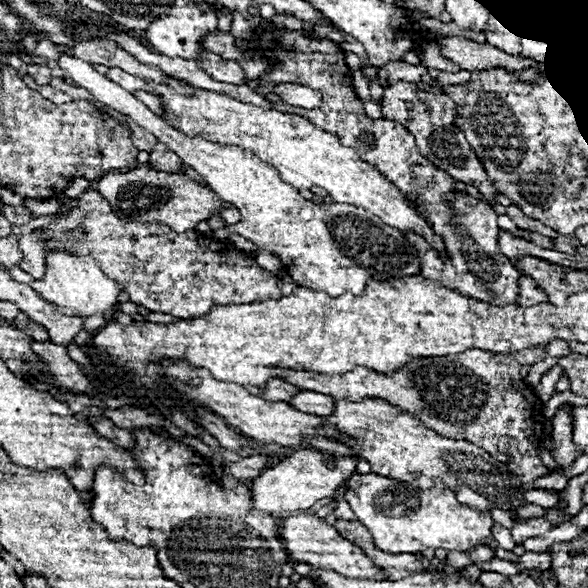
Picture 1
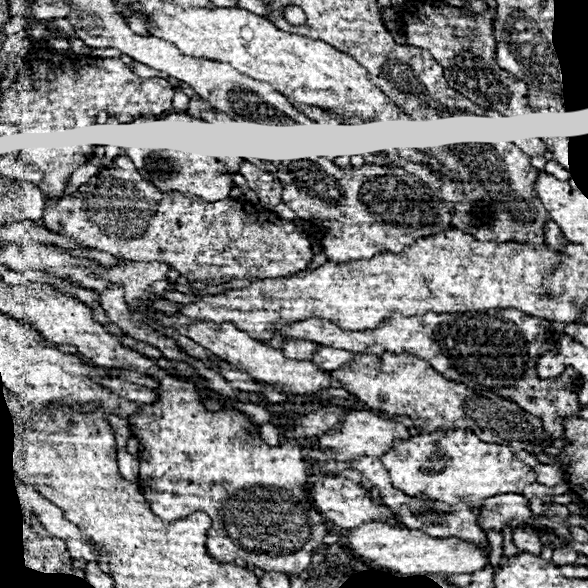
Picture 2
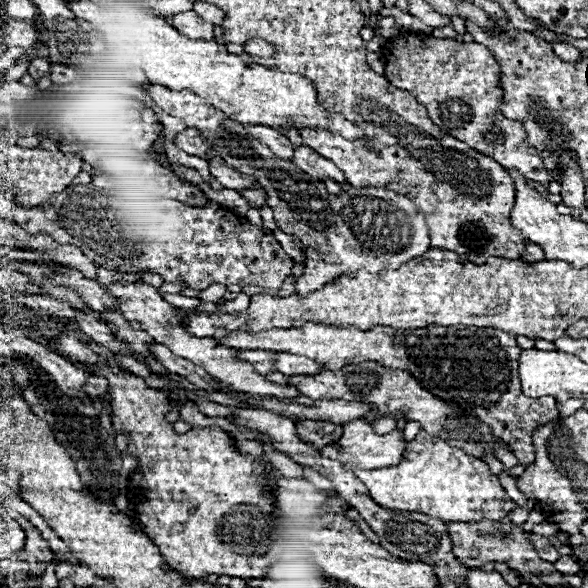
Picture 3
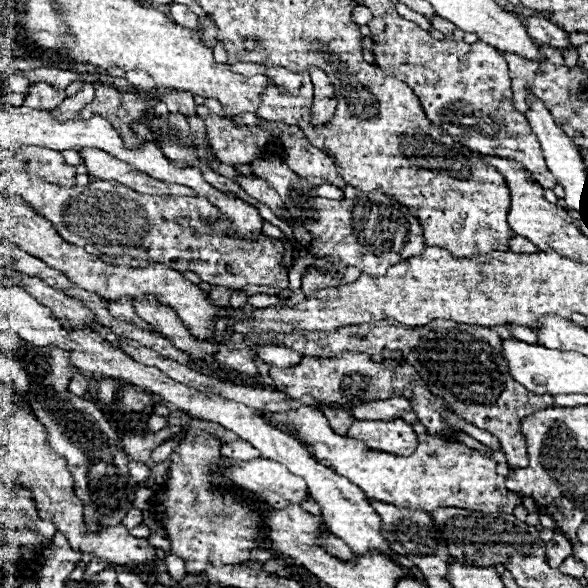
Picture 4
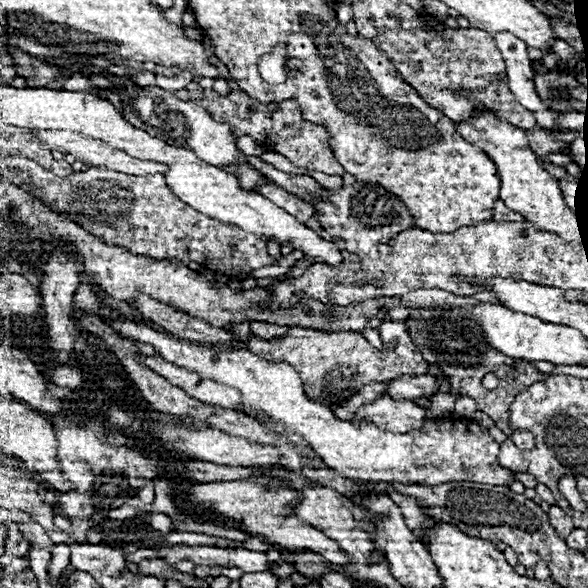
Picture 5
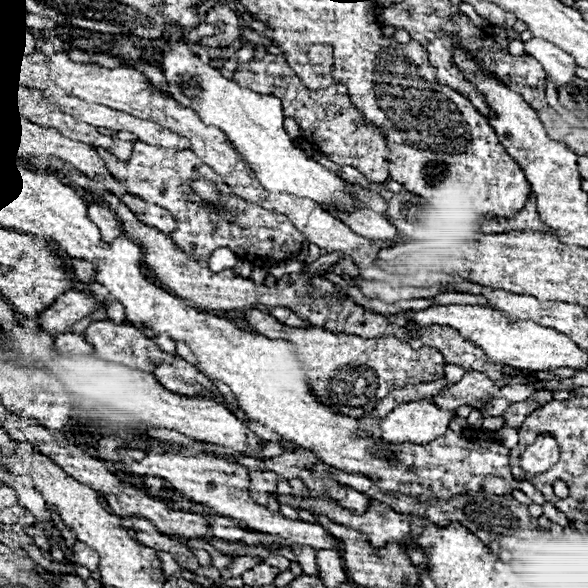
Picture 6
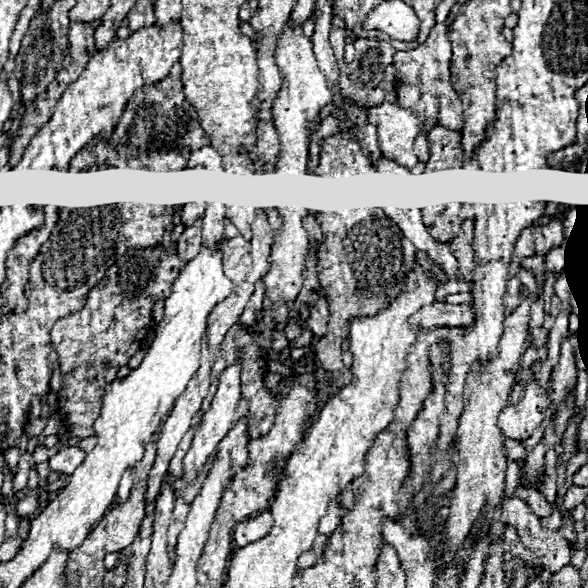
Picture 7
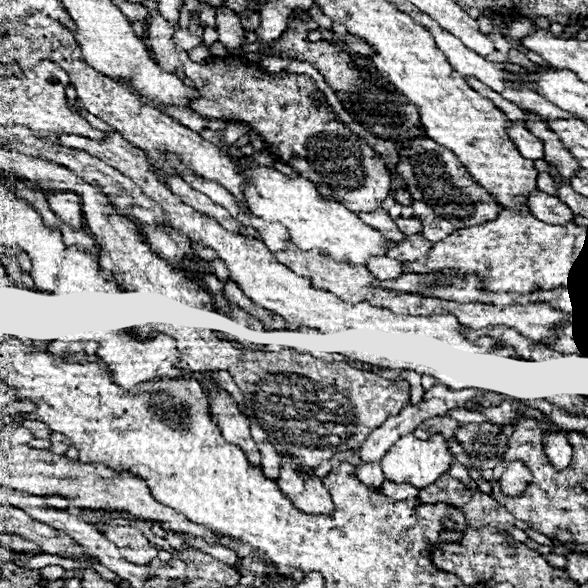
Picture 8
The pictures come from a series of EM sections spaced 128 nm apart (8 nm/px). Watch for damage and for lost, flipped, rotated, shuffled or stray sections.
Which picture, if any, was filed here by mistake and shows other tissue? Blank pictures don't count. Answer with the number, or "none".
none

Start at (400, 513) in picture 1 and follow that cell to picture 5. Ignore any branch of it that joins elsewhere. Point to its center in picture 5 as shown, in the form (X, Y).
(443, 451)

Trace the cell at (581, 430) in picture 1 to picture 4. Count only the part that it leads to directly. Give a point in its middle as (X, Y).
(544, 371)

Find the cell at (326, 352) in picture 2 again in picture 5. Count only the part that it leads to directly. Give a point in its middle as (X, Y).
(265, 332)

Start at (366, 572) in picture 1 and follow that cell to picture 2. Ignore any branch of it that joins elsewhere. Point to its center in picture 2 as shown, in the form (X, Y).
(345, 503)

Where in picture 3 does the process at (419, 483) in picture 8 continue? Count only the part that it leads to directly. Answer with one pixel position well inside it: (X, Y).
(359, 445)

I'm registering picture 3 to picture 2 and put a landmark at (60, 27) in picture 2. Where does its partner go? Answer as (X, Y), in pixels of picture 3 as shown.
(50, 53)

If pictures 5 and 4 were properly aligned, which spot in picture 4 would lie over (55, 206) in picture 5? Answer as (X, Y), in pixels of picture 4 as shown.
(61, 220)

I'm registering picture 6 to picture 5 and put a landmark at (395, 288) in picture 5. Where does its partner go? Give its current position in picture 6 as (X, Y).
(426, 293)

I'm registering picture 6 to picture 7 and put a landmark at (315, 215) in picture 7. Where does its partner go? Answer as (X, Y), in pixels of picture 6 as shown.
(393, 336)

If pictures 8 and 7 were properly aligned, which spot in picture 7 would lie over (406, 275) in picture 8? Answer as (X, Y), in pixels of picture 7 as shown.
(244, 161)

